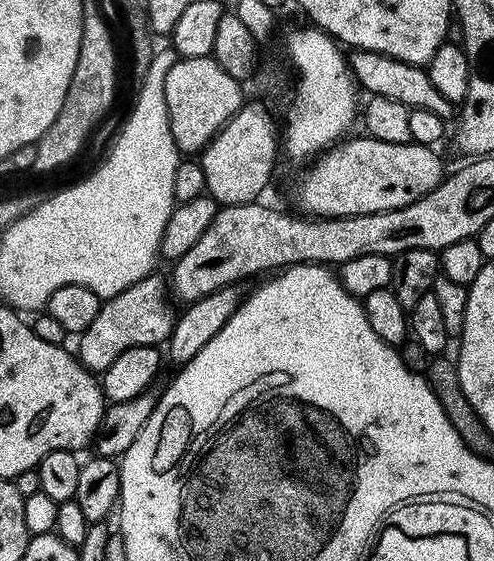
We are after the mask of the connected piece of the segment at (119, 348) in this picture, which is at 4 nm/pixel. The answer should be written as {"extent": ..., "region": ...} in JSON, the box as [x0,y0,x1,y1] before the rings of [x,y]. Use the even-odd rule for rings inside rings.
{"extent":[77,273,176,373],"region":[[[151,273],[145,279],[136,281],[124,293],[120,293],[116,299],[103,302],[100,313],[96,313],[96,321],[92,328],[94,335],[94,351],[77,352],[78,360],[89,371],[101,373],[124,353],[124,349],[133,347],[158,347],[169,340],[176,311],[170,308],[171,300],[168,298],[168,283]]]}

